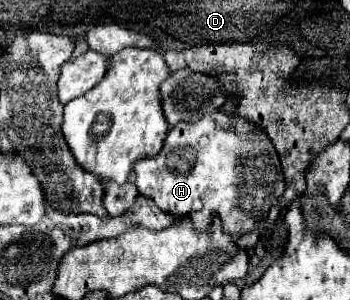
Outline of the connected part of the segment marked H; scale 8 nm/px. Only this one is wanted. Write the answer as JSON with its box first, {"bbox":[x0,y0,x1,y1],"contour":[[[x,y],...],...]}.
{"bbox":[133,111,287,235],"contour":[[[223,111],[191,125],[175,125],[167,133],[161,153],[137,161],[133,171],[139,193],[153,199],[161,211],[175,219],[189,217],[197,231],[207,231],[213,217],[219,217],[231,235],[251,233],[255,223],[267,219],[271,193],[277,203],[287,187],[279,157],[265,131]]]}

